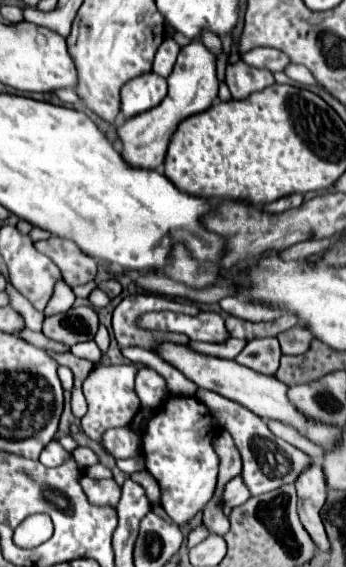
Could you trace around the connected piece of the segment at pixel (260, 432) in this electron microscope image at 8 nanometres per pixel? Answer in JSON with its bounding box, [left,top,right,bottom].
[196,388,312,496]

